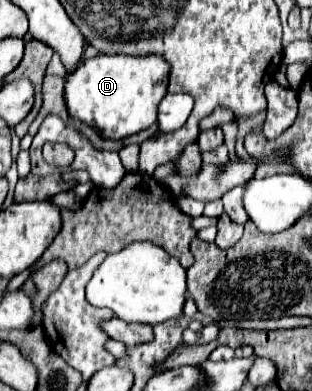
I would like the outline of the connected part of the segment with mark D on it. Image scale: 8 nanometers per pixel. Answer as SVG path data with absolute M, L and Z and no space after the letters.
M99 55L95 59L85 59L85 63L81 63L79 69L67 77L67 109L75 119L97 129L101 137L125 139L157 121L157 107L167 95L169 71L171 65L159 55Z

